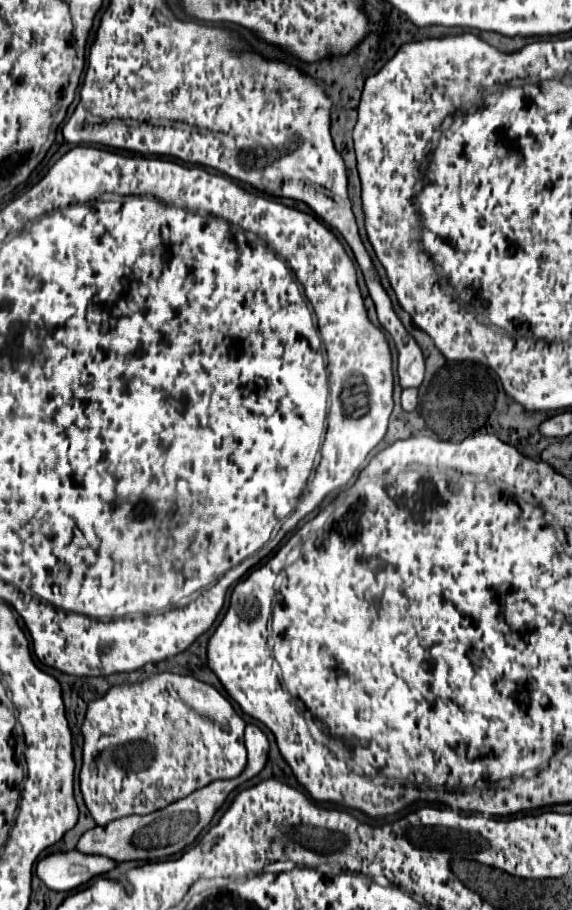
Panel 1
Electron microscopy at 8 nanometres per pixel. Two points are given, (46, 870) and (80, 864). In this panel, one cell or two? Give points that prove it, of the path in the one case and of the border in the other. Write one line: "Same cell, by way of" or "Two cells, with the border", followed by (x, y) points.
Same cell, by way of (64, 865)

